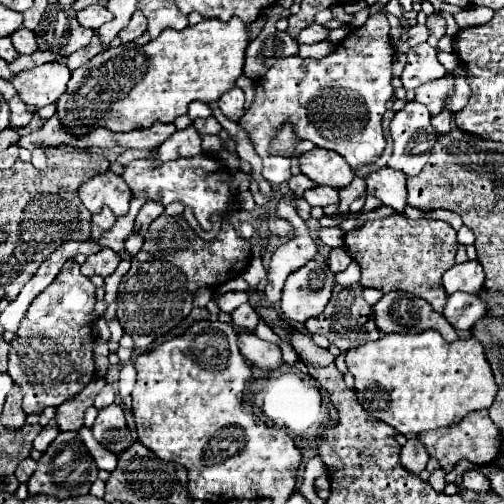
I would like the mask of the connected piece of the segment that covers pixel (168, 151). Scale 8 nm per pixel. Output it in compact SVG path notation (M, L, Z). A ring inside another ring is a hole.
M188 127L184 131L176 131L172 137L168 137L158 149L158 161L166 163L166 159L178 159L178 157L194 157L202 153L200 147L200 135L194 127Z

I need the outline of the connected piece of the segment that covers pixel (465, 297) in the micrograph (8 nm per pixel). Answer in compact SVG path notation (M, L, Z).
M470 293L450 295L446 301L446 307L442 311L446 321L452 323L452 327L456 327L456 331L472 329L476 319L482 319L488 313L490 311L488 311L486 303L478 295L470 295Z

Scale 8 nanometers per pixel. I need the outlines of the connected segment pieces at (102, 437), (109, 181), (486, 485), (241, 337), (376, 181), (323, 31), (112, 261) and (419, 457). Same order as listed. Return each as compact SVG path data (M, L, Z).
M110 405L100 409L94 427L92 427L94 439L110 449L112 453L122 453L126 447L132 445L132 435L124 419L124 411L120 405Z
M112 171L82 183L78 195L90 213L98 213L104 205L108 205L114 215L124 215L132 199L132 191L126 187L126 181Z
M468 471L468 473L464 475L462 487L474 489L474 491L482 491L482 493L488 493L488 491L490 491L490 481L488 481L480 471Z
M238 333L238 345L240 353L246 357L246 361L256 363L258 367L266 371L274 371L282 363L282 351L278 345L258 339L254 333Z
M382 167L366 177L366 195L378 197L384 205L394 211L404 211L406 207L406 175L390 167Z
M312 23L310 27L306 27L306 29L300 31L300 35L296 37L296 41L298 41L298 43L308 43L308 45L312 45L312 43L324 41L326 37L328 37L328 29L322 27L322 25L318 25L318 23Z
M102 249L102 251L98 251L86 259L86 263L82 265L82 275L86 275L86 277L90 277L90 275L108 277L114 273L118 263L120 263L118 253L114 253L110 249Z
M416 437L408 439L406 445L400 451L400 463L402 463L402 467L406 467L414 475L418 475L420 471L426 469L428 459L430 459L430 455L426 453L426 447Z

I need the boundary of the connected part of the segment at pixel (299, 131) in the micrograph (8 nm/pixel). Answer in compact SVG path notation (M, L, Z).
M374 13L344 43L336 45L328 57L302 59L292 55L272 65L258 81L254 103L240 119L240 127L248 133L262 159L284 157L270 151L270 141L284 123L290 123L298 139L308 139L316 147L336 151L354 169L372 163L382 155L386 145L382 139L382 117L386 103L394 95L390 85L392 61L394 47L390 43L388 19L382 13Z

